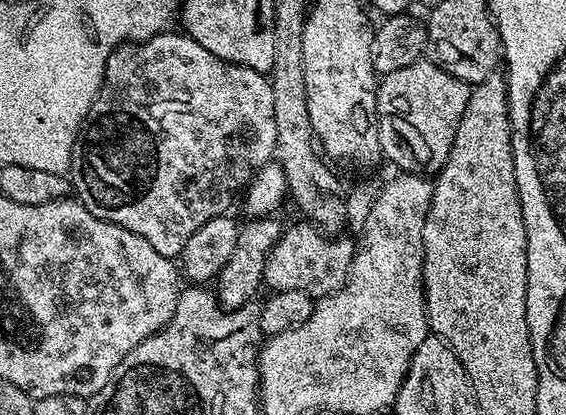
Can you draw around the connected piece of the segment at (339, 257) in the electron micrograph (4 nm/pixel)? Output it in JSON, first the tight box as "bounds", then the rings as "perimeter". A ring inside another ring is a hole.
{"bounds":[262,220,355,300],"perimeter":[[[298,220],[295,226],[286,226],[281,231],[281,237],[267,256],[262,278],[265,289],[270,292],[299,290],[315,300],[327,298],[346,282],[354,248],[355,243],[351,239],[349,242],[346,236],[327,237],[309,221]]]}

